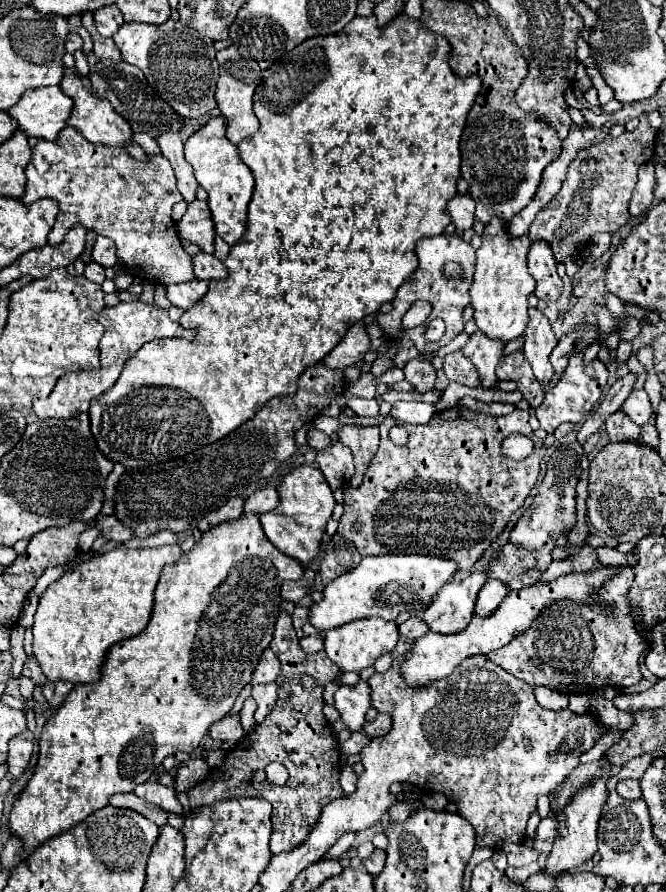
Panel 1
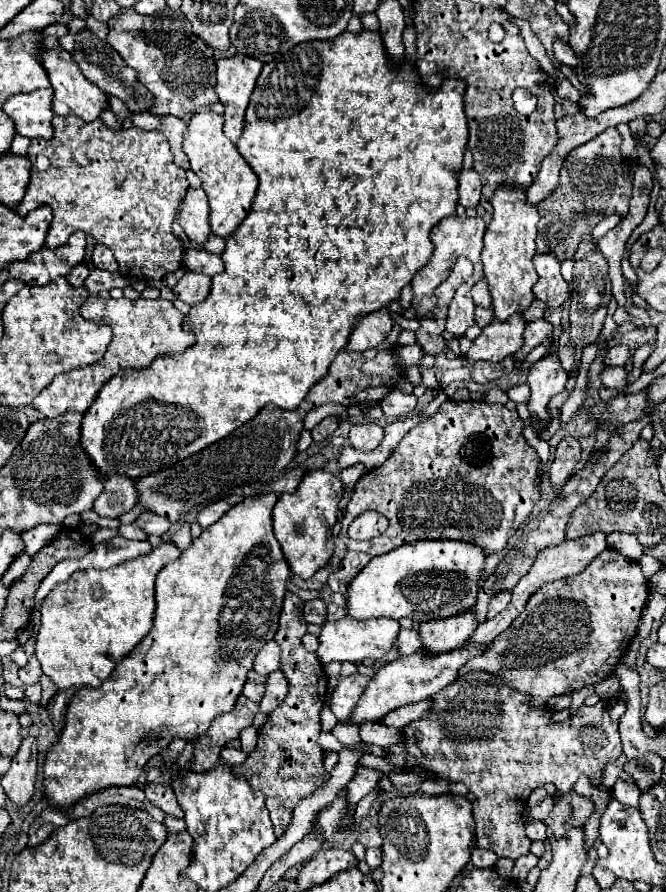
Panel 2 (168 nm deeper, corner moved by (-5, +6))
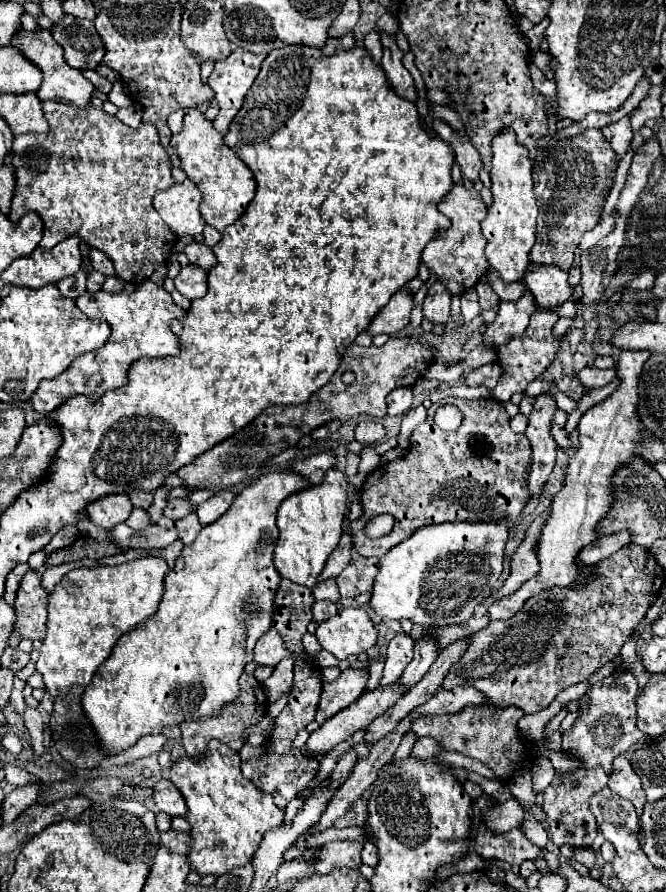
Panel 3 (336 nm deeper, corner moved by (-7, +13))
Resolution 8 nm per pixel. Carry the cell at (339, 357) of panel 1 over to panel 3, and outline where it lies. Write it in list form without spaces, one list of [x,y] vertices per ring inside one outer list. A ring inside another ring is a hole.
[[[398,290],[390,302],[372,318],[370,326],[366,332],[374,338],[378,334],[388,334],[394,336],[400,332],[404,326],[410,322],[410,312],[412,312],[412,294],[406,290]]]

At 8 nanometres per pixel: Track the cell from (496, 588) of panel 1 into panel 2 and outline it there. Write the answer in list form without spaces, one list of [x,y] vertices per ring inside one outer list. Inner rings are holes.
[[[502,591],[502,593],[494,595],[492,601],[490,601],[490,605],[488,605],[488,619],[496,617],[500,611],[504,611],[508,603],[510,603],[510,593],[508,591]]]

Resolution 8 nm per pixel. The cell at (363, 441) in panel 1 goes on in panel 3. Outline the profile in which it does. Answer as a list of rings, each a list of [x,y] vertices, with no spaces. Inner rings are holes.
[[[360,422],[354,428],[354,438],[362,444],[362,446],[370,446],[376,442],[382,442],[386,436],[386,430],[380,422]]]

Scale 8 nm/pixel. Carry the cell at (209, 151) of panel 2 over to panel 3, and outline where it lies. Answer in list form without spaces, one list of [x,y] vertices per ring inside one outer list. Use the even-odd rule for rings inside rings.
[[[200,108],[188,110],[184,116],[184,128],[178,134],[172,134],[172,146],[178,148],[184,172],[192,182],[198,184],[202,192],[202,218],[218,232],[234,224],[246,212],[246,206],[256,194],[256,180],[250,168],[236,156],[236,152],[226,146],[224,136],[214,128],[214,122],[208,120]]]

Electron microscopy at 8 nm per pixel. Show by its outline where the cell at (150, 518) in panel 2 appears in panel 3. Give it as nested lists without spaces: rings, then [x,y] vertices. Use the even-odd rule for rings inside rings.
[[[176,498],[176,500],[170,500],[168,506],[164,508],[164,516],[170,518],[170,520],[180,520],[184,518],[186,514],[192,512],[192,504],[188,502],[188,498]]]

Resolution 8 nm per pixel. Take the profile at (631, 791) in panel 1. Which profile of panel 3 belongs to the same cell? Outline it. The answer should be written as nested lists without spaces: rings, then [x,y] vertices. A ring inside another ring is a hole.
[[[618,756],[618,758],[614,760],[614,772],[612,772],[612,776],[610,776],[608,788],[610,788],[612,792],[616,792],[618,796],[630,800],[630,802],[634,804],[634,808],[638,810],[638,824],[640,826],[639,838],[640,846],[642,847],[644,845],[644,836],[640,816],[643,812],[644,804],[646,804],[646,796],[644,796],[640,778],[638,778],[638,774],[632,770],[628,758]]]

